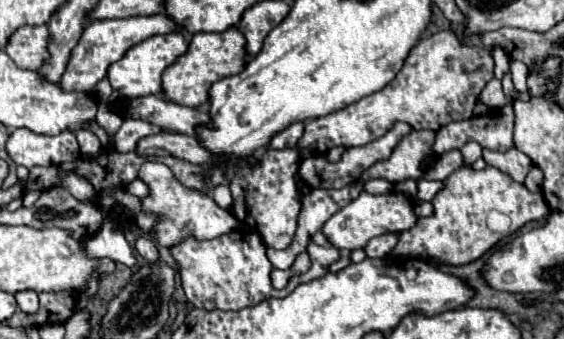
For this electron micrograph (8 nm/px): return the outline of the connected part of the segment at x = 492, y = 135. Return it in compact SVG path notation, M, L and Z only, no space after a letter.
M512 105L494 109L480 117L470 117L466 121L456 121L442 127L436 135L434 155L442 155L450 149L460 149L468 141L476 141L478 145L492 151L508 151L514 147L512 143L514 131L514 109Z

